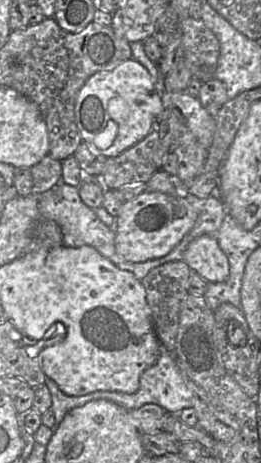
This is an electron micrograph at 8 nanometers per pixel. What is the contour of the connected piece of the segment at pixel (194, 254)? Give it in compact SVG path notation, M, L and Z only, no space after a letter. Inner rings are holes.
M203 234L194 238L188 244L183 260L208 283L223 282L229 276L228 258L215 235Z

